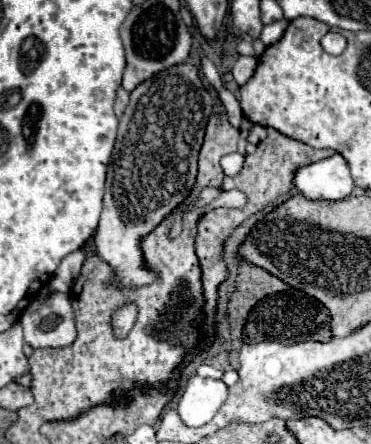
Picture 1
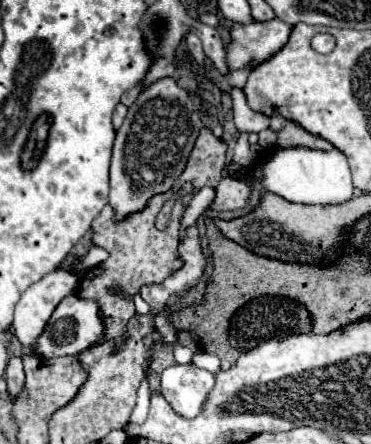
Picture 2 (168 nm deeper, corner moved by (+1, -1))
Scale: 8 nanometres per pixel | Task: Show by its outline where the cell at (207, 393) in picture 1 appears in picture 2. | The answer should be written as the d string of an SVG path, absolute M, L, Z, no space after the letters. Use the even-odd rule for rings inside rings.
M173 365L161 375L161 393L181 417L197 417L213 385L215 377L195 365Z

